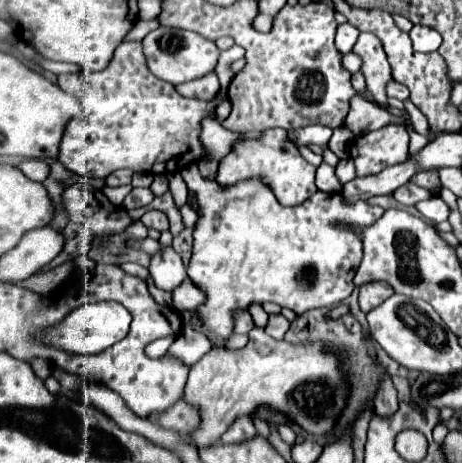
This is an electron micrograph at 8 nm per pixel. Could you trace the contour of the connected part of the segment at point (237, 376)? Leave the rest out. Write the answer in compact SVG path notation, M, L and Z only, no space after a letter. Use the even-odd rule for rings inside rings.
M257 325L247 335L249 343L245 347L211 347L207 355L191 365L183 397L201 407L203 423L189 441L201 447L217 443L219 435L227 431L237 415L247 415L261 403L289 413L307 433L321 435L331 431L345 399L345 383L337 371L337 357L329 355L323 343L291 345L269 337Z

